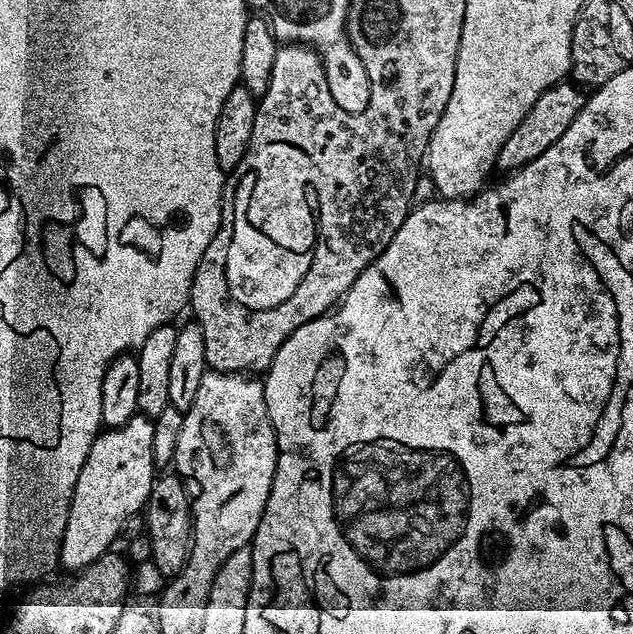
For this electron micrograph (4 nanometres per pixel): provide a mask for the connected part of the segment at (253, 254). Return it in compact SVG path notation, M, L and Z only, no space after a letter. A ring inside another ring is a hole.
M245 182L245 186L241 186L241 194L237 194L237 238L231 236L233 250L228 250L232 295L252 310L275 308L294 294L303 276L307 274L311 260L301 258L301 254L285 254L285 250L277 250L273 242L265 242L265 238L261 238L261 234L257 234L257 230L245 222L245 202L249 202L249 182Z

